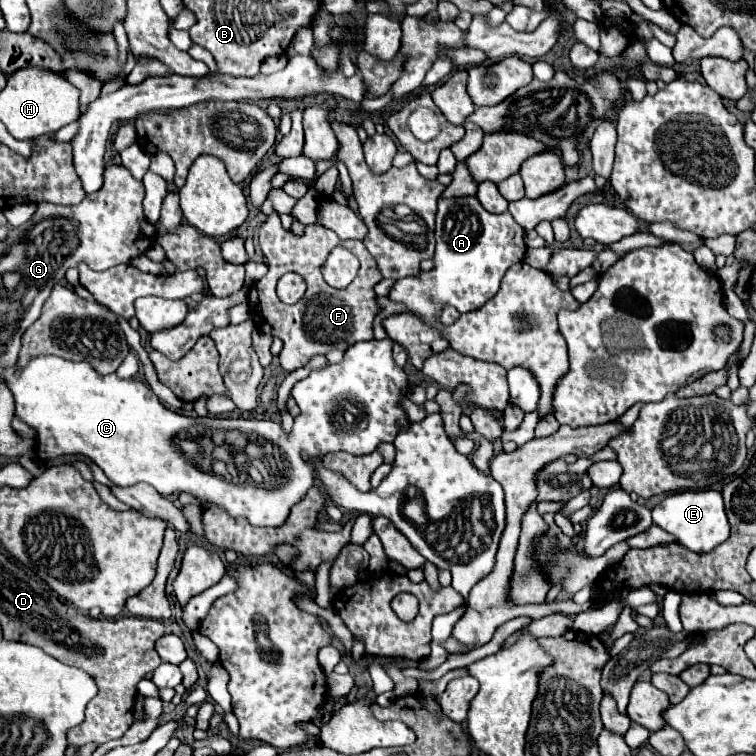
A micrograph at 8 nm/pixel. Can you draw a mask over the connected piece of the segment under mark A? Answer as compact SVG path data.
M475 196L441 198L437 208L435 228L435 270L421 272L421 278L403 278L391 288L389 298L403 302L423 322L435 326L441 306L451 304L459 312L481 308L499 290L499 282L509 266L521 262L525 256L523 230L513 222L511 214L487 212Z

